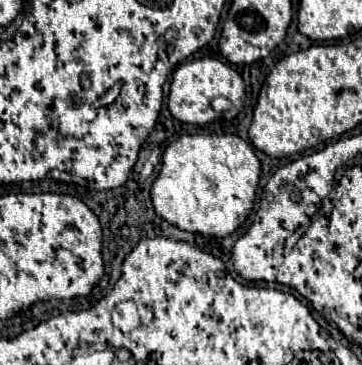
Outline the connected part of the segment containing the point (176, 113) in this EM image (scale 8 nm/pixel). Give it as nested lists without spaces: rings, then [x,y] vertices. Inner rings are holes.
[[[199,58],[199,60],[191,60],[181,64],[175,72],[173,72],[173,80],[171,80],[171,90],[169,90],[169,112],[173,114],[173,118],[187,122],[187,124],[209,124],[217,118],[225,118],[225,120],[233,120],[241,110],[243,110],[243,102],[245,102],[245,82],[239,76],[239,72],[235,72],[229,64],[223,64],[217,58]],[[215,96],[225,96],[233,102],[233,110],[217,114],[211,108],[211,100]]]

